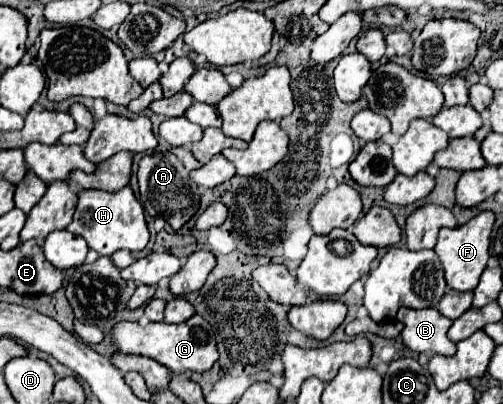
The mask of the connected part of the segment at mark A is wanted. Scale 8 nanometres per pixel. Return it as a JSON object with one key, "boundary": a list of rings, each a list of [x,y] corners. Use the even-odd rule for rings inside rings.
{"boundary":[[[170,148],[168,152],[154,152],[140,160],[138,166],[138,184],[140,184],[140,202],[152,218],[164,218],[174,232],[178,232],[200,206],[200,192],[196,182],[190,178],[190,172],[202,164],[192,156],[190,148]]]}

